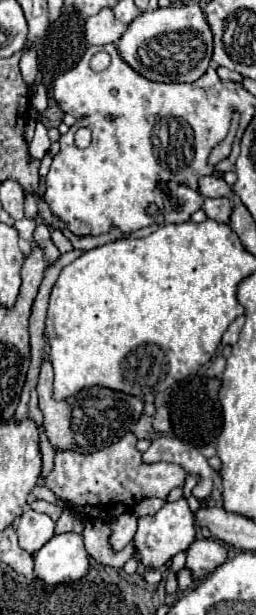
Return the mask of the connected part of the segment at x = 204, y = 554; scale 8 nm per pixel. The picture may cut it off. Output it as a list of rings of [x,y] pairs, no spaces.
[[[217,539],[193,541],[187,549],[187,567],[193,571],[193,579],[201,579],[207,571],[213,571],[227,559],[227,545]]]

